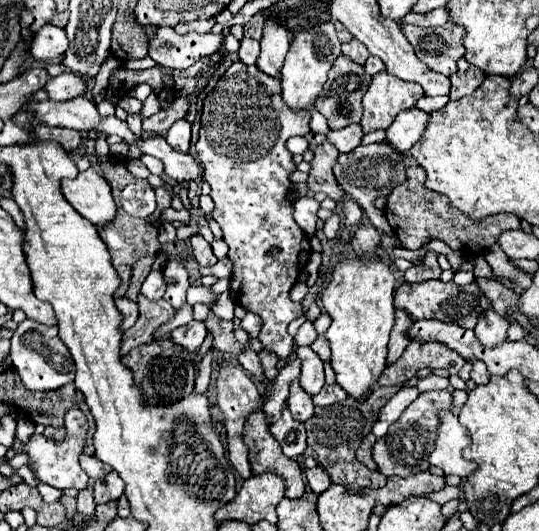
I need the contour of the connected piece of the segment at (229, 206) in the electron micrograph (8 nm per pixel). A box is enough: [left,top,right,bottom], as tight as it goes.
[197,60,311,360]

